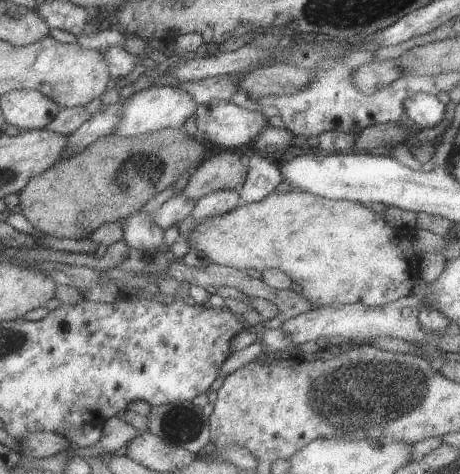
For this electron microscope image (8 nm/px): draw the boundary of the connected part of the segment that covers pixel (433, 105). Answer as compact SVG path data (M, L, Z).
M422 92L412 93L402 101L403 112L420 130L440 123L444 117L444 106L435 95Z

